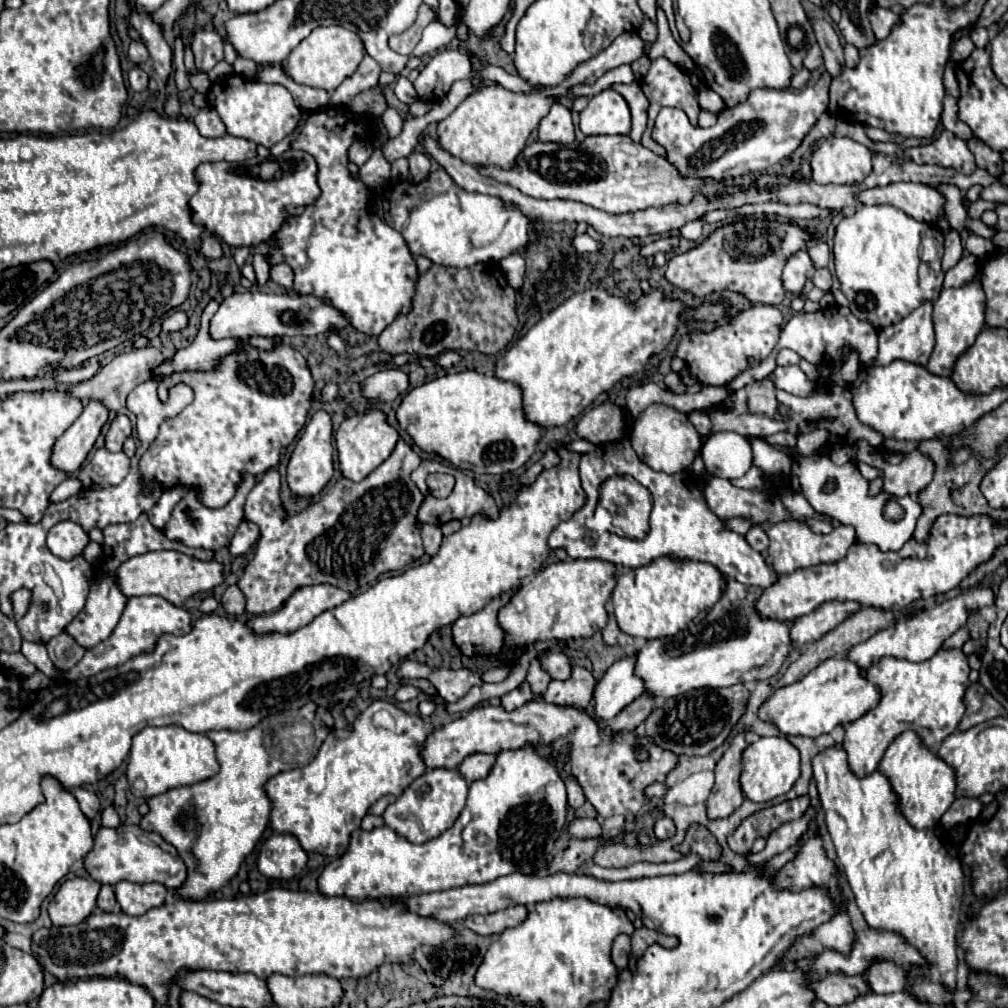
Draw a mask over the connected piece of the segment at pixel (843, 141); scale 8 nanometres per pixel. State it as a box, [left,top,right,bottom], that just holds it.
[811,138,871,184]

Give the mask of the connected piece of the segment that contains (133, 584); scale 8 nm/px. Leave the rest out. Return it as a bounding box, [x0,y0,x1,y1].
[117,550,225,606]

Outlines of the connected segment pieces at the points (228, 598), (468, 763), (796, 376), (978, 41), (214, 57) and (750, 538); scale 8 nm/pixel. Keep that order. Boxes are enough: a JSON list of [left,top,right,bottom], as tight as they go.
[[221,586,245,618],[459,754,495,782],[769,366,815,396],[969,26,989,48],[193,28,223,72],[745,526,769,554]]

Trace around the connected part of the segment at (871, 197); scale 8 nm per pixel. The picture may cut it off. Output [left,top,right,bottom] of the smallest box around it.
[857,182,943,222]

